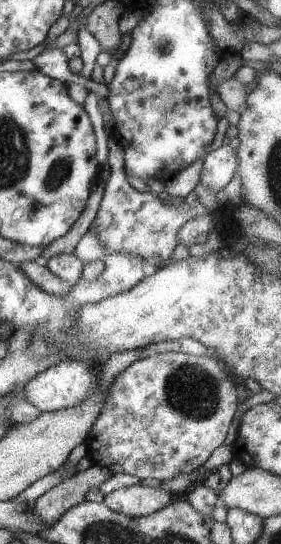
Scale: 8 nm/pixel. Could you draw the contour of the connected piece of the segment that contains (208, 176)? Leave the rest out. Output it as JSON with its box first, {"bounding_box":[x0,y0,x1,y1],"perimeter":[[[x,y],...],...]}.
{"bounding_box":[196,145,237,193],"perimeter":[[[221,145],[205,156],[196,184],[214,193],[223,188],[233,176],[237,155],[229,145]]]}

